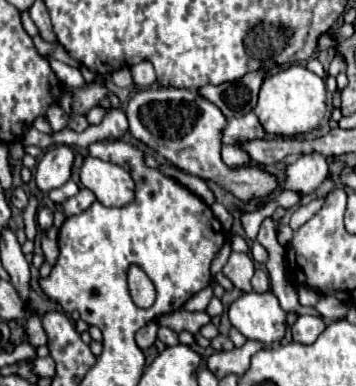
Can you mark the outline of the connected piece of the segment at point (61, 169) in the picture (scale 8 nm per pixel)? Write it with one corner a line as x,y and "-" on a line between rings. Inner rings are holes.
58,146
56,150
46,150
36,166
36,186
40,192
48,194
70,180
70,168
74,162
74,152
68,146

